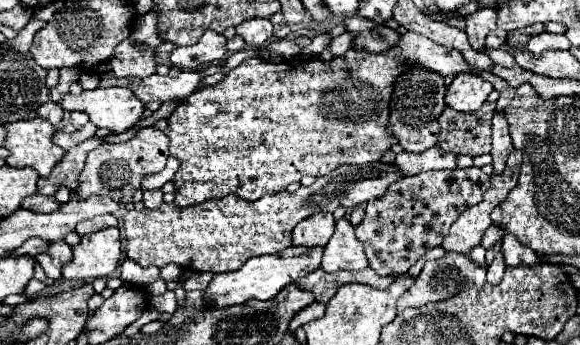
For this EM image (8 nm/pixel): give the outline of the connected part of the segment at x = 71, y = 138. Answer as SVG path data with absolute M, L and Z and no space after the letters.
M89 121L83 129L79 129L79 131L75 131L75 133L55 131L55 135L53 135L53 143L55 143L55 145L59 145L61 149L71 149L71 147L79 145L81 141L85 141L85 139L93 137L93 135L95 135L95 131L97 131L97 127Z

